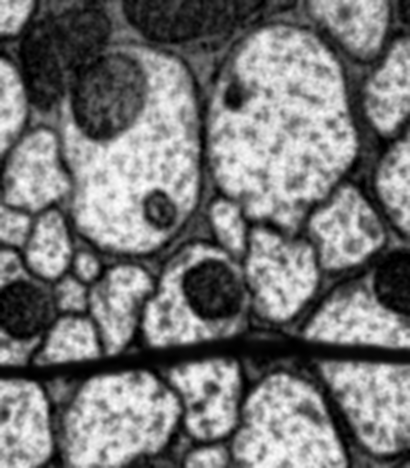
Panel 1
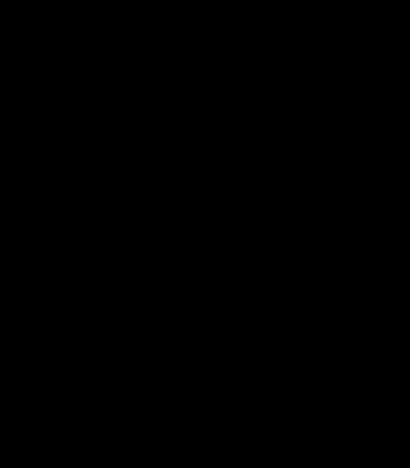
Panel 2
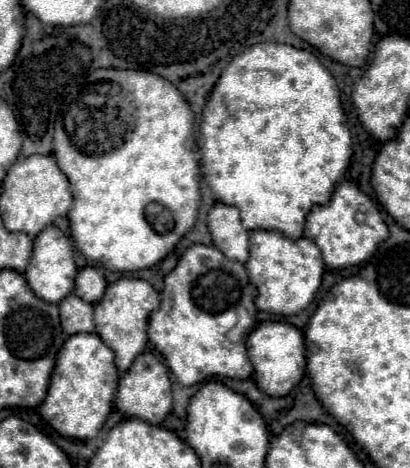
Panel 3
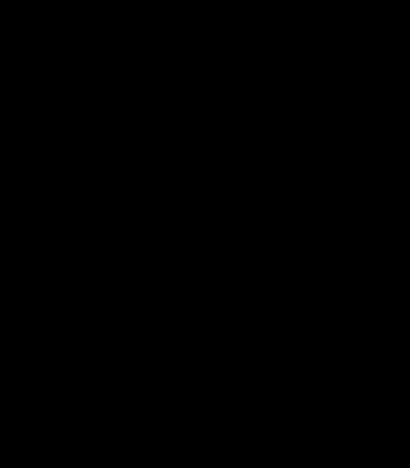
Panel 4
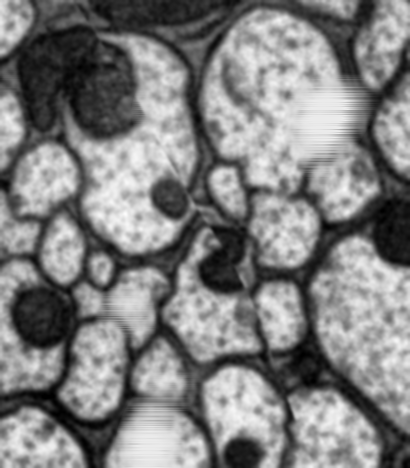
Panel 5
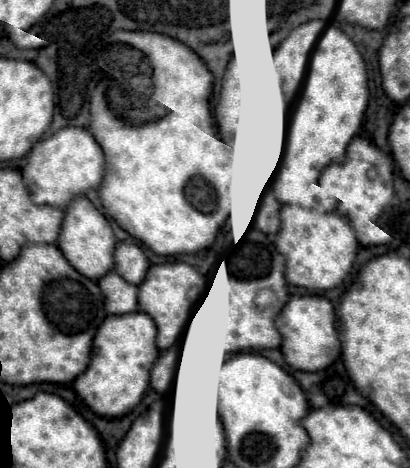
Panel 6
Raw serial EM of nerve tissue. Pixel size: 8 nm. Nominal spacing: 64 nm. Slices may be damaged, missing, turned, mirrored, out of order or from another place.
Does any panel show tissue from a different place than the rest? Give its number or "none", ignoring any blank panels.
none

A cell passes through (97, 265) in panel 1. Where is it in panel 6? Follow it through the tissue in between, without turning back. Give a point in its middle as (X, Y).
(131, 260)

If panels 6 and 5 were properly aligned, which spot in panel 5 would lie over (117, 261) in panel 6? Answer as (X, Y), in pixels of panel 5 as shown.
(88, 267)

